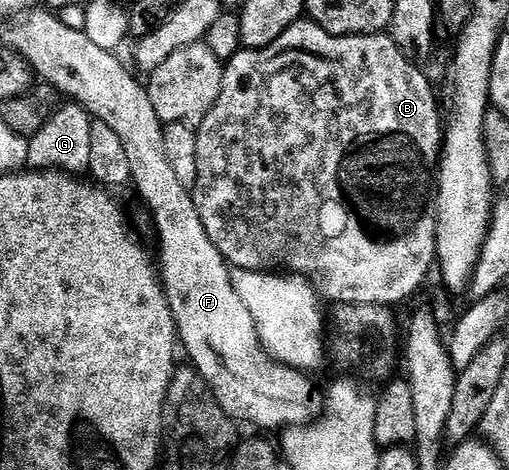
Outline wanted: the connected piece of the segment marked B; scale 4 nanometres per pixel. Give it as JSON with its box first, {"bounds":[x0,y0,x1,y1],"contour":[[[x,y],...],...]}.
{"bounds":[192,19,443,307],"contour":[[[302,19],[296,21],[291,27],[287,27],[287,31],[283,31],[283,35],[279,35],[279,39],[275,39],[275,43],[271,43],[262,49],[242,48],[240,53],[236,53],[232,59],[224,62],[225,74],[223,75],[223,87],[219,91],[219,99],[215,99],[215,107],[211,107],[211,111],[196,126],[197,146],[195,147],[195,167],[197,168],[197,178],[192,187],[193,202],[199,211],[199,219],[203,219],[203,227],[207,231],[207,239],[211,239],[211,243],[215,243],[215,247],[219,251],[219,255],[223,255],[223,259],[229,262],[233,269],[246,269],[247,271],[255,271],[256,273],[277,273],[284,271],[289,275],[296,275],[298,278],[304,279],[322,298],[325,297],[329,301],[338,301],[341,307],[346,305],[383,305],[386,307],[397,307],[400,301],[405,301],[413,293],[416,285],[421,285],[425,281],[425,276],[432,270],[435,265],[435,221],[431,213],[431,186],[435,181],[435,162],[439,157],[439,146],[443,141],[443,113],[439,108],[439,97],[433,94],[433,85],[420,73],[418,66],[412,61],[408,61],[403,55],[403,51],[399,51],[399,47],[395,47],[393,38],[388,32],[372,33],[371,35],[359,35],[358,37],[336,37],[327,31],[323,31],[323,27],[319,27],[312,19]]]}

